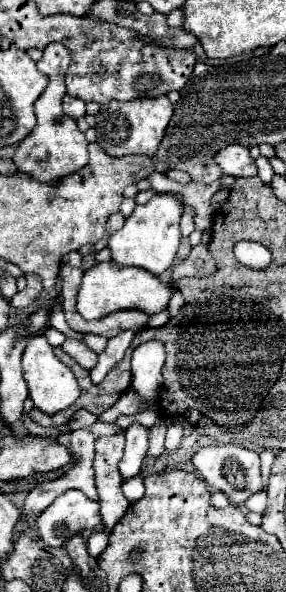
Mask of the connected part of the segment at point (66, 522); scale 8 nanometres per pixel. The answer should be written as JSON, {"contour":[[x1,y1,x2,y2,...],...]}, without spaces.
{"contour":[[71,489,61,493,39,517,37,517,37,531,39,531,39,539,45,547,53,549,53,547,63,547,63,543,75,535,77,531,85,531,85,529,95,529,101,523,101,515,99,515,99,503,91,501,85,493]]}

